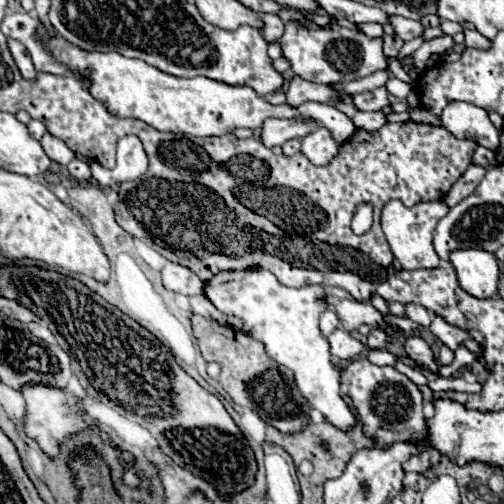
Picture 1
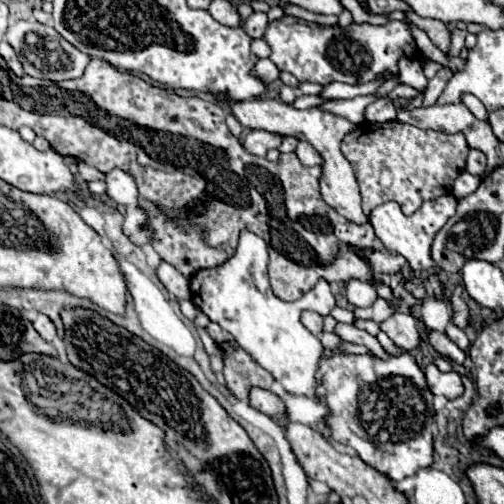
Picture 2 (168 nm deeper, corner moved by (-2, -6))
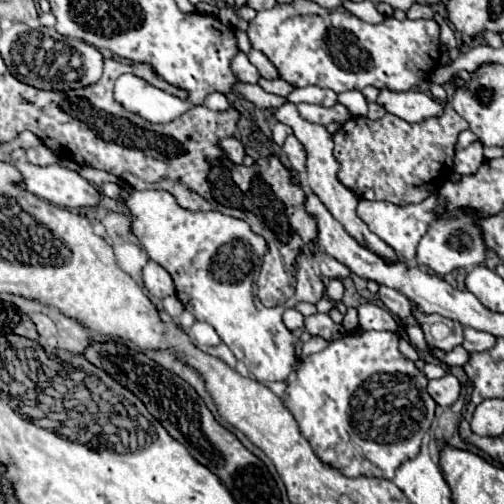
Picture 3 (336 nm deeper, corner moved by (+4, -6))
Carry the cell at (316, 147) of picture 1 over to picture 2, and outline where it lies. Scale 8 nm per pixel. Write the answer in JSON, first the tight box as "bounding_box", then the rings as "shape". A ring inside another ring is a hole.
{"bounding_box":[295,142,323,166],"shape":[[[299,142],[295,154],[299,156],[301,164],[305,164],[305,166],[317,166],[323,162],[323,158],[319,158],[319,152],[309,142]]]}

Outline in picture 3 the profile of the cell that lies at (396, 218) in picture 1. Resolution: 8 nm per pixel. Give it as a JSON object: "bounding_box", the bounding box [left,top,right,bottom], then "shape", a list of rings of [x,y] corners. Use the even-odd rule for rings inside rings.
{"bounding_box":[357,196,435,260],"shape":[[[435,196],[425,198],[421,204],[407,204],[407,206],[397,206],[391,202],[371,202],[361,198],[357,206],[357,216],[369,226],[373,234],[377,234],[383,242],[387,242],[399,256],[403,256],[405,260],[415,260],[417,244],[427,232],[429,224],[433,222],[433,208],[435,208]]]}

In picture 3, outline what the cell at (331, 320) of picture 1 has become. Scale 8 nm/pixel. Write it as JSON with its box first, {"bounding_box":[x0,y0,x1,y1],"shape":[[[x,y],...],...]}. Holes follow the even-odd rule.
{"bounding_box":[283,308,303,332],"shape":[[[287,308],[287,310],[285,310],[283,322],[285,322],[285,326],[287,326],[291,332],[303,328],[303,316],[301,316],[297,310],[293,310],[293,308]]]}

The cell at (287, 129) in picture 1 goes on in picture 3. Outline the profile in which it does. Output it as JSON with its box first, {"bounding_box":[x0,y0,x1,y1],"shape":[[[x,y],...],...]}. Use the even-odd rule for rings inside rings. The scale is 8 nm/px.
{"bounding_box":[219,138,245,164],"shape":[[[221,138],[219,146],[221,146],[221,150],[225,150],[227,158],[229,158],[233,164],[241,164],[241,162],[243,162],[243,158],[245,158],[245,148],[243,148],[243,144],[241,144],[239,140],[235,140],[235,138]]]}

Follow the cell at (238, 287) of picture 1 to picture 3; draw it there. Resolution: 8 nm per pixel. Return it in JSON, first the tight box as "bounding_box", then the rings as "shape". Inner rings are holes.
{"bounding_box":[125,190,325,380],"shape":[[[125,190],[125,200],[133,214],[131,226],[135,236],[141,240],[149,258],[171,274],[177,298],[183,302],[185,310],[189,310],[199,322],[211,324],[235,358],[245,362],[255,380],[287,380],[295,370],[297,356],[293,334],[285,328],[281,316],[297,302],[315,304],[325,292],[321,276],[311,266],[309,250],[301,250],[297,256],[297,288],[293,298],[277,308],[265,308],[259,302],[255,306],[253,272],[255,264],[259,266],[269,248],[259,234],[253,234],[245,220],[221,212],[185,210],[165,190]]]}

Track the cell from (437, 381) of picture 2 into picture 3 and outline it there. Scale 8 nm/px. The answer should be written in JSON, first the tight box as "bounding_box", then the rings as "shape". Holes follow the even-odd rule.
{"bounding_box":[427,374,461,406],"shape":[[[447,374],[447,376],[439,378],[439,380],[429,380],[427,390],[429,390],[431,398],[439,406],[451,406],[459,398],[461,384],[459,384],[459,380],[453,374]]]}

